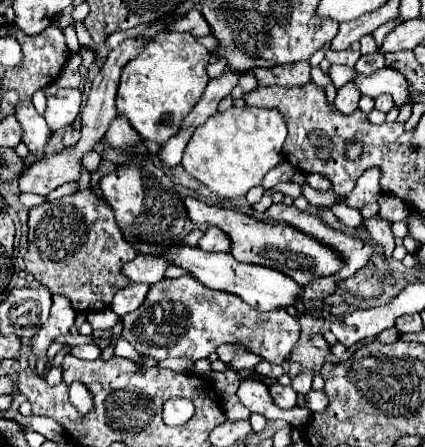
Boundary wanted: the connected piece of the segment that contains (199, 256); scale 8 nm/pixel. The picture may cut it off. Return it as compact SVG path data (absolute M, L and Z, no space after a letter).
M140 244L140 254L152 254L152 252L160 252L172 264L186 268L206 288L226 290L226 292L240 296L244 302L248 302L258 312L272 312L278 308L286 310L288 306L294 306L304 296L304 286L300 286L298 282L292 282L292 278L288 278L276 270L268 270L264 266L252 266L252 264L236 262L236 258L232 258L232 254L224 254L224 252L208 254L208 252L204 252L200 248L192 248L192 246L172 246L166 250L158 250L156 246Z

